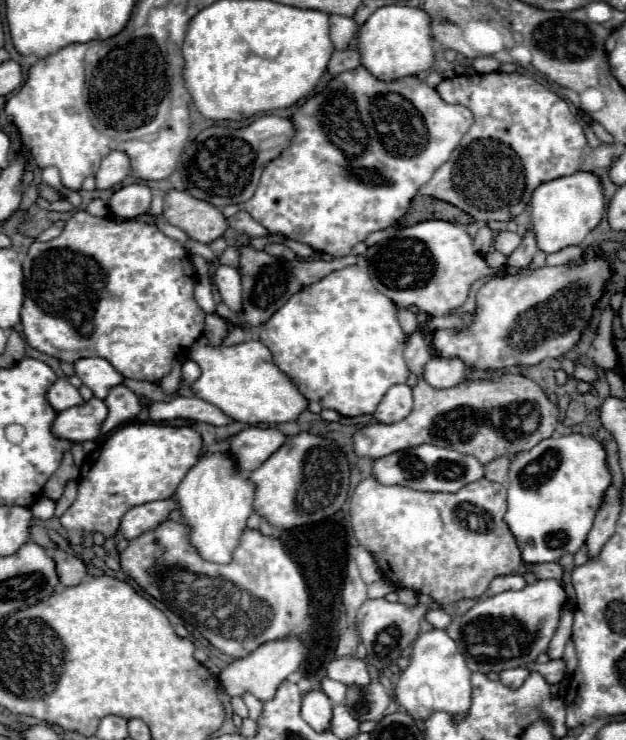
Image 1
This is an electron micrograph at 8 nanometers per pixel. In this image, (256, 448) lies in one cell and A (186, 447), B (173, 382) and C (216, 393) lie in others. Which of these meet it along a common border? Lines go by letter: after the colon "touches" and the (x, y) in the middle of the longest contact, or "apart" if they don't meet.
A: apart
B: apart
C: touches (262, 424)

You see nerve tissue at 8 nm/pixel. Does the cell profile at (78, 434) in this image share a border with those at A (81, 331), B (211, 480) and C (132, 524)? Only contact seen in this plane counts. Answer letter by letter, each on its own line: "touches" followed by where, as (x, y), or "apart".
A: apart
B: apart
C: apart

